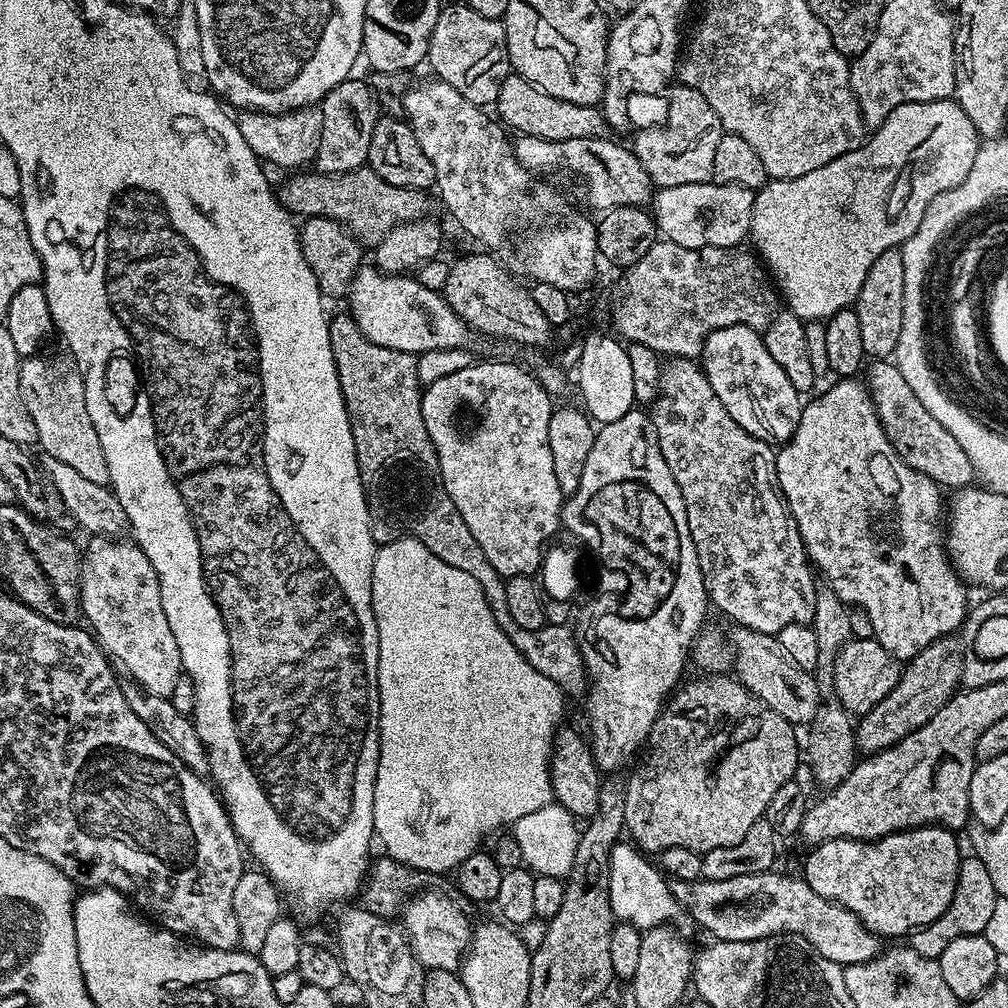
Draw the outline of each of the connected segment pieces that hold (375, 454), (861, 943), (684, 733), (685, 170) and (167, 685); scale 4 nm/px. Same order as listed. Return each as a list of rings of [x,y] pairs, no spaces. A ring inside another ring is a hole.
[[[351,314],[344,316],[333,315],[328,322],[330,330],[330,350],[334,354],[334,366],[338,370],[338,382],[342,390],[342,398],[344,405],[348,411],[350,418],[350,430],[354,438],[354,450],[356,451],[356,461],[360,467],[360,481],[364,487],[364,496],[368,500],[368,513],[372,515],[370,518],[370,526],[372,527],[372,536],[376,539],[377,545],[389,544],[401,538],[411,538],[422,542],[430,550],[430,554],[438,554],[438,558],[442,558],[442,562],[450,562],[450,566],[458,566],[458,570],[466,570],[466,574],[470,574],[474,578],[474,582],[478,582],[478,586],[482,586],[482,590],[486,594],[486,602],[490,606],[490,610],[494,614],[494,618],[498,622],[498,626],[502,626],[502,630],[510,638],[510,642],[514,642],[514,646],[522,658],[526,658],[526,662],[530,662],[530,666],[534,666],[534,670],[538,670],[538,674],[546,674],[546,678],[550,678],[550,682],[557,684],[564,692],[565,697],[572,696],[583,697],[586,692],[586,685],[589,683],[590,677],[584,668],[584,659],[580,653],[580,641],[575,631],[571,632],[568,624],[545,624],[543,628],[538,630],[522,630],[522,626],[518,626],[518,622],[514,622],[514,618],[510,618],[510,610],[506,610],[506,590],[504,589],[505,577],[498,574],[498,570],[494,570],[494,566],[490,566],[490,562],[486,558],[486,554],[482,554],[482,546],[478,546],[478,542],[474,538],[474,534],[470,534],[470,526],[466,526],[466,522],[462,522],[462,514],[458,510],[458,506],[454,506],[454,502],[450,498],[450,494],[446,494],[446,486],[442,482],[442,474],[438,466],[438,454],[434,450],[434,442],[430,438],[430,434],[426,430],[426,422],[422,418],[422,385],[418,376],[418,366],[416,365],[417,357],[411,352],[403,352],[402,350],[390,350],[386,346],[378,346],[374,342],[370,342],[362,334],[362,330],[358,330],[358,326],[354,322]]]
[[[777,870],[755,872],[754,874],[742,874],[738,878],[726,878],[725,880],[672,880],[672,893],[680,903],[685,913],[692,915],[692,920],[700,928],[705,928],[716,940],[726,942],[750,942],[761,940],[767,936],[801,936],[822,954],[822,958],[830,958],[830,962],[841,966],[846,964],[864,964],[873,960],[882,951],[881,937],[871,932],[850,910],[846,910],[840,904],[832,900],[822,898],[814,890],[810,890],[808,883],[799,875],[783,876]]]
[[[712,674],[707,678],[700,679],[704,680],[696,680],[693,684],[688,685],[685,683],[665,703],[663,712],[654,722],[648,735],[646,751],[643,753],[643,756],[645,755],[644,761],[633,770],[632,777],[629,775],[626,780],[624,826],[631,843],[648,854],[658,854],[670,846],[686,846],[686,850],[694,850],[703,854],[710,850],[718,850],[722,846],[734,846],[738,842],[742,842],[742,838],[746,838],[750,826],[754,826],[754,822],[765,819],[770,806],[770,798],[774,798],[774,794],[778,794],[778,789],[786,786],[786,782],[794,779],[797,775],[795,773],[796,767],[799,766],[800,762],[802,764],[802,744],[799,739],[796,741],[797,729],[790,722],[786,722],[786,718],[782,718],[782,714],[774,714],[774,710],[770,710],[770,706],[766,706],[757,696],[750,694],[745,690],[744,685],[731,675]]]
[[[677,83],[666,97],[668,117],[664,124],[660,127],[642,128],[635,133],[634,151],[638,162],[642,162],[646,174],[650,174],[657,189],[707,184],[712,180],[718,142],[722,142],[726,135],[722,122],[718,114],[714,114],[710,102],[706,102],[706,98],[702,98],[696,88]]]
[[[92,536],[89,541],[80,561],[80,610],[83,619],[88,619],[87,627],[94,633],[96,643],[117,665],[120,663],[141,688],[155,696],[171,697],[182,675],[180,651],[178,642],[174,642],[174,630],[170,630],[170,622],[166,622],[166,610],[162,610],[158,574],[154,574],[150,558],[146,558],[140,547],[128,538]]]

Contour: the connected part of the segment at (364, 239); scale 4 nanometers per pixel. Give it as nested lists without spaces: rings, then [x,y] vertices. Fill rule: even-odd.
[[[367,166],[333,176],[315,170],[300,170],[289,176],[292,177],[278,188],[283,208],[296,218],[321,216],[336,220],[364,246],[380,244],[382,238],[394,230],[394,226],[411,220],[423,220],[431,213],[428,212],[432,204],[428,201],[427,191],[390,186],[390,182],[378,178],[378,174],[374,174]]]

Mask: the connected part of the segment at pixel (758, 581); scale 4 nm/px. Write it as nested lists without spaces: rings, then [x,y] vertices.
[[[672,358],[663,365],[660,374],[660,394],[650,408],[650,415],[654,422],[654,430],[658,430],[658,446],[662,450],[662,458],[666,458],[666,466],[670,466],[670,474],[674,474],[674,482],[678,482],[678,490],[682,490],[682,498],[686,502],[686,522],[690,526],[690,538],[694,538],[694,550],[698,554],[698,566],[702,570],[704,585],[708,591],[711,607],[716,608],[724,616],[729,616],[733,625],[758,630],[762,634],[775,636],[782,630],[782,626],[791,624],[811,624],[815,616],[815,598],[818,585],[814,569],[804,552],[804,543],[796,525],[796,519],[790,514],[784,497],[780,495],[776,486],[776,452],[773,445],[764,440],[754,438],[726,414],[726,406],[718,402],[718,394],[704,377],[701,365],[690,358]]]

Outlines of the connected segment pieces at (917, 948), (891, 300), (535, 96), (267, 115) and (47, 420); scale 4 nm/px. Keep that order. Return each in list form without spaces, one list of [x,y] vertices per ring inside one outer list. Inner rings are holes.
[[[974,854],[965,855],[960,861],[954,898],[946,914],[942,914],[942,918],[930,922],[924,928],[917,928],[911,933],[910,947],[918,954],[922,954],[922,958],[939,960],[942,950],[946,950],[950,942],[955,942],[958,938],[978,936],[984,933],[986,922],[990,922],[997,899],[994,882],[990,878],[990,870],[986,870],[986,866]]]
[[[891,248],[874,261],[874,266],[862,282],[862,290],[856,295],[854,311],[858,314],[858,323],[862,329],[862,350],[868,358],[888,358],[896,351],[898,334],[902,332],[902,302],[906,286],[902,279],[902,258],[900,248]]]
[[[515,74],[508,75],[502,82],[502,90],[498,90],[494,112],[505,129],[525,136],[537,136],[543,140],[600,138],[609,131],[608,122],[599,107],[574,106],[574,102],[562,102],[562,98],[550,98],[550,94],[546,94],[538,86],[526,82],[526,78]]]
[[[319,107],[296,108],[292,112],[258,112],[244,110],[239,113],[236,125],[246,138],[246,146],[265,165],[277,164],[280,168],[300,170],[311,165],[322,138],[322,114]]]
[[[35,354],[20,361],[20,397],[34,418],[36,444],[58,462],[66,462],[89,482],[108,484],[110,466],[106,466],[106,454],[102,454],[102,442],[90,422],[86,410],[86,386],[84,376],[75,360],[60,356]]]

